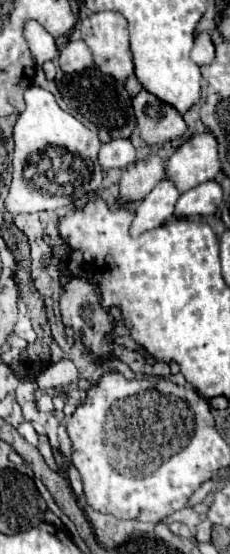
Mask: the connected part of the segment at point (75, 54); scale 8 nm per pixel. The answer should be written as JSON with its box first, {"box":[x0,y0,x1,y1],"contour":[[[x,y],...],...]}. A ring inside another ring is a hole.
{"box":[59,41,93,73],"contour":[[[69,41],[63,49],[61,49],[61,57],[59,57],[59,65],[65,73],[75,73],[75,71],[83,71],[93,63],[93,55],[91,49],[87,47],[85,41]]]}

